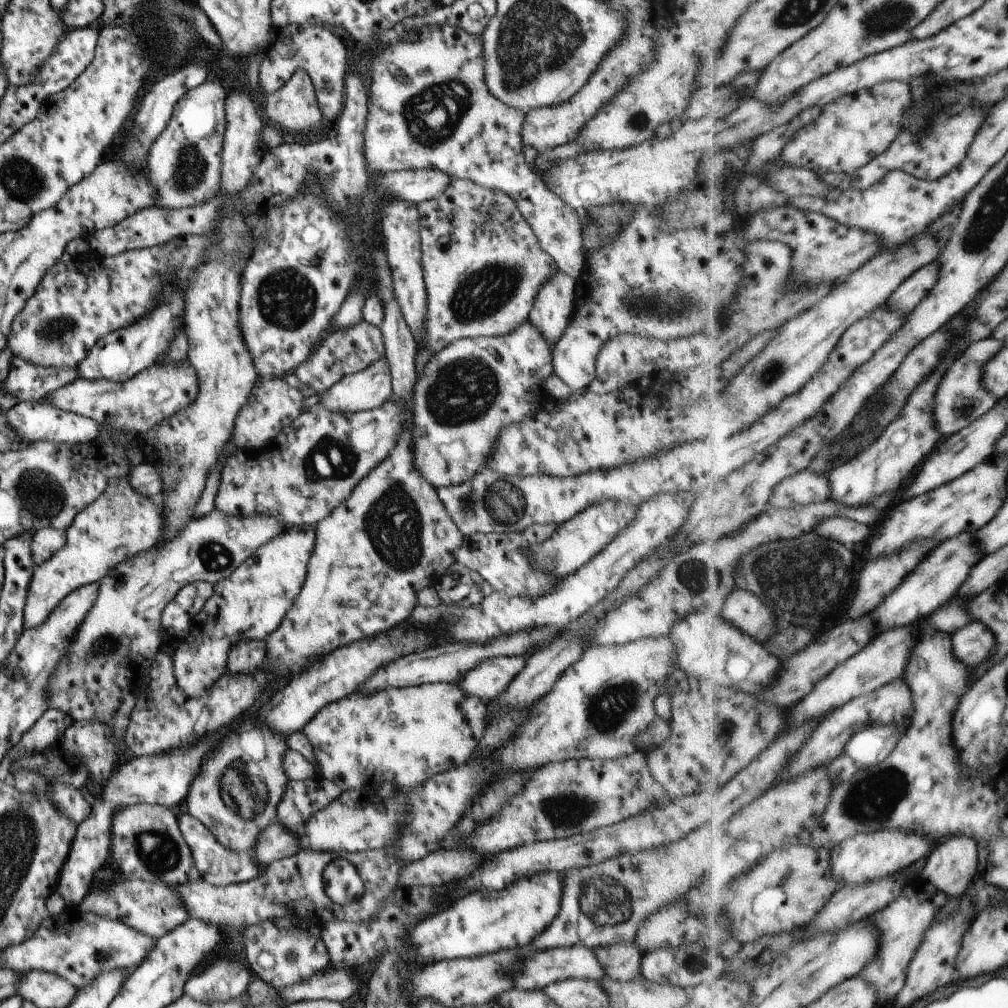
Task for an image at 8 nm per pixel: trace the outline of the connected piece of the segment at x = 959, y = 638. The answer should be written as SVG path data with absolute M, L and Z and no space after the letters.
M971 622L967 630L959 630L959 634L953 636L955 642L955 656L961 662L967 662L967 666L979 666L989 662L995 644L995 634L981 622Z

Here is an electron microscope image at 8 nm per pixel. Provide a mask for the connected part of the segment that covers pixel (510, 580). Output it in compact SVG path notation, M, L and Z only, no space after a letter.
M533 525L518 533L474 534L463 537L463 544L454 552L455 562L459 562L479 573L479 576L491 586L495 592L508 597L535 598L553 589L557 582L542 570L531 569L526 553L548 539L559 525Z

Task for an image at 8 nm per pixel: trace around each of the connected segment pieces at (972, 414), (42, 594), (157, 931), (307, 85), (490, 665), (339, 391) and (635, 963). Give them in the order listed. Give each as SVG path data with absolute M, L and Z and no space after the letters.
M985 338L979 342L974 342L969 346L958 359L953 362L955 370L947 374L943 384L939 384L937 394L935 394L935 426L942 434L943 438L949 437L949 434L955 434L967 426L971 426L975 420L979 420L983 414L987 414L995 404L998 404L997 396L991 394L985 388L985 366L1005 348L1005 342L999 342L997 338Z
M128 474L124 478L107 481L103 492L80 513L75 514L71 524L64 530L66 545L54 552L45 562L35 566L34 572L31 573L22 608L22 630L37 628L72 590L99 581L118 563L151 549L155 543L162 540L163 519L160 500L141 496L133 490L128 483Z
M117 876L115 881L109 882L107 886L111 886L111 890L95 890L95 894L89 892L86 894L87 902L83 900L80 913L85 913L85 910L95 910L95 914L107 914L107 918L125 923L128 927L148 934L154 939L169 933L190 918L180 896L175 896L174 890L169 885L151 884Z
M299 69L280 89L267 93L263 112L269 122L289 133L311 132L322 118L310 78Z
M495 657L484 660L455 681L466 694L479 697L487 703L509 686L514 676L526 665L526 658Z
M384 358L379 359L359 372L340 378L333 386L320 394L318 403L323 409L332 413L345 414L368 411L381 406L390 398L392 395L390 384L390 370L387 361Z
M633 942L605 945L593 949L605 976L619 982L634 981L642 977L640 960L642 955Z

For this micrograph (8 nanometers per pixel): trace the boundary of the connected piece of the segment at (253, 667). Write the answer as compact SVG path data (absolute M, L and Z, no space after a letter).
M238 641L230 648L226 660L229 675L244 675L259 671L265 660L264 641Z

